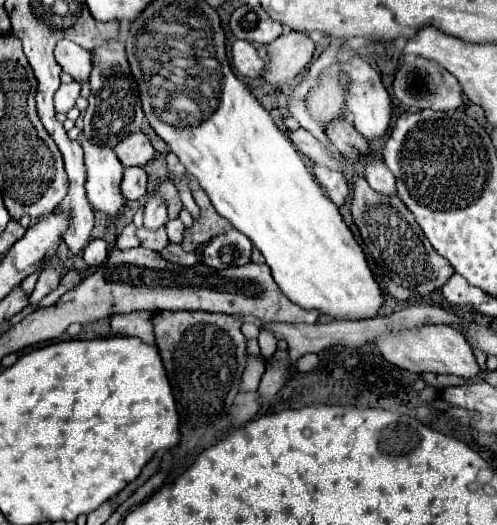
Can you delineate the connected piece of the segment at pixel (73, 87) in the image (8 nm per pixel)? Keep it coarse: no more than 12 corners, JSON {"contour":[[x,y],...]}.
{"contour":[[62,83],[54,97],[56,111],[68,113],[80,97],[80,83]]}

